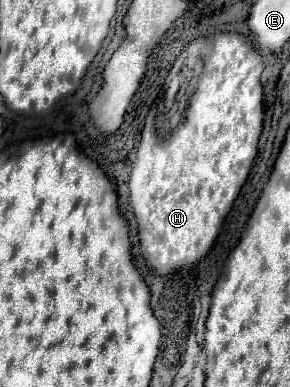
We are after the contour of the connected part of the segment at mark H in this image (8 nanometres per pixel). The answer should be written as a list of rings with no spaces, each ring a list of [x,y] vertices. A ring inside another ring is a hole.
[[[216,33],[216,35],[194,41],[190,47],[184,49],[184,53],[180,57],[200,57],[202,71],[198,73],[198,83],[194,87],[194,93],[190,95],[186,107],[178,101],[178,95],[162,95],[160,101],[154,101],[150,113],[146,115],[146,123],[144,123],[142,137],[140,137],[140,147],[138,147],[136,161],[134,161],[134,167],[132,167],[132,173],[130,173],[130,207],[132,207],[132,213],[134,213],[136,223],[138,223],[140,253],[146,259],[146,263],[154,271],[158,271],[160,275],[172,273],[172,271],[182,269],[182,267],[196,265],[210,251],[210,247],[214,245],[214,241],[216,241],[216,237],[220,233],[220,227],[222,227],[226,215],[230,213],[232,203],[238,197],[242,185],[246,183],[246,179],[250,175],[250,169],[254,165],[254,159],[258,155],[258,139],[260,139],[260,133],[262,133],[262,115],[264,115],[264,109],[262,109],[262,83],[260,83],[260,73],[264,69],[264,63],[262,63],[260,53],[248,41],[248,37],[244,37],[240,33]],[[180,105],[182,105],[182,111],[184,111],[182,117],[178,115]]]

